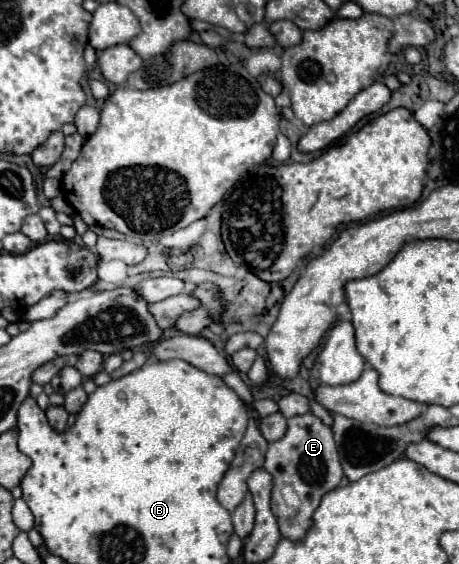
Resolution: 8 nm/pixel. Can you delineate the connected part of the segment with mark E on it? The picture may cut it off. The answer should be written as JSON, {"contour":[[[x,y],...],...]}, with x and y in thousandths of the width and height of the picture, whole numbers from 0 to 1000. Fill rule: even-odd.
{"contour":[[[675,730],[627,741],[623,770],[610,780],[584,787],[584,801],[580,801],[571,833],[580,833],[593,844],[593,911],[606,922],[614,954],[627,954],[627,957],[662,954],[662,943],[671,943],[671,936],[680,933],[680,908],[688,908],[688,901],[697,897],[702,879],[728,869],[749,844],[723,762],[706,755]],[[623,862],[632,862],[645,879],[654,879],[649,901],[623,890],[619,883]]]}

